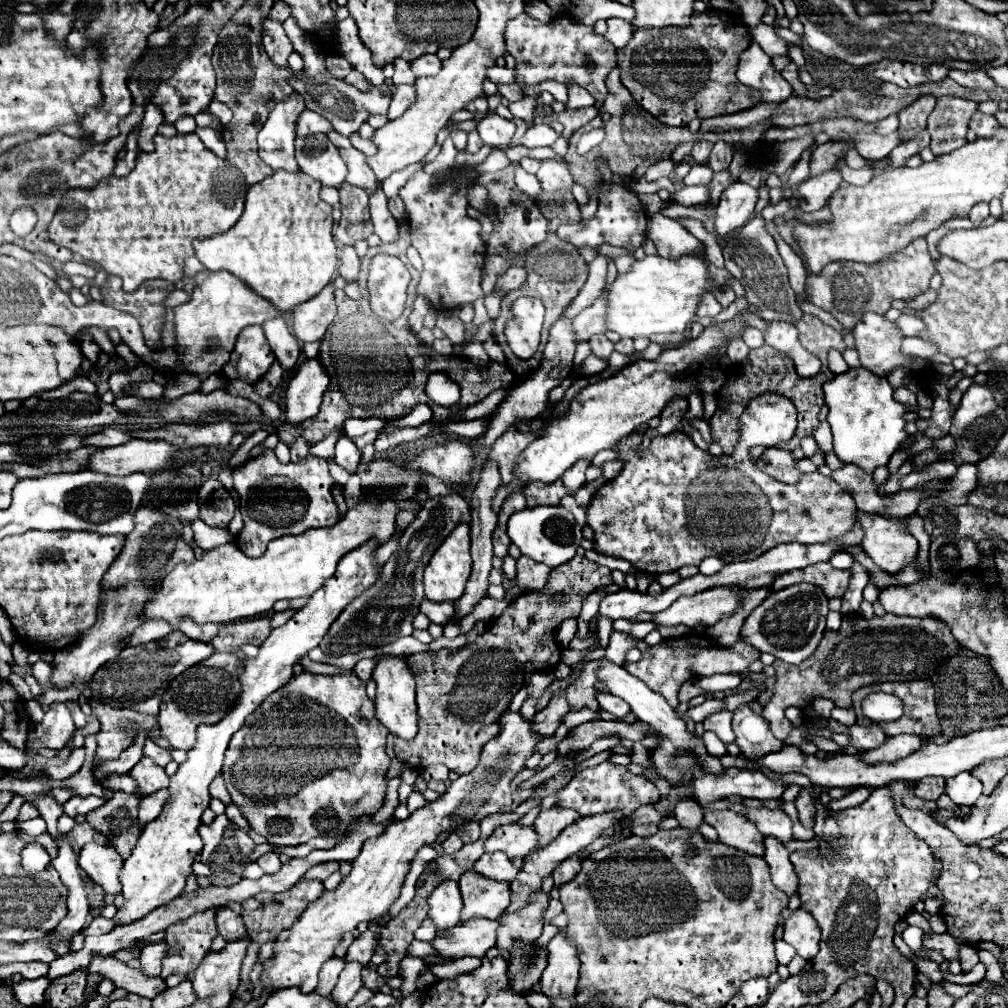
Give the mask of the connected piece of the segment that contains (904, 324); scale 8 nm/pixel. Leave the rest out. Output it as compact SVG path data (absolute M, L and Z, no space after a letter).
M903 314L899 320L897 320L897 326L901 328L901 332L905 336L917 336L923 332L923 320L919 320L917 316L913 314Z

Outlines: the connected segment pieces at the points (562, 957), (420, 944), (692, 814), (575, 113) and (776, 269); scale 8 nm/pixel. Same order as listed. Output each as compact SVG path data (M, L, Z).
M563 928L549 942L547 950L549 950L547 968L541 974L543 994L549 998L575 996L575 988L579 980L579 956L577 956L577 948L567 940Z
M413 940L409 946L409 956L419 956L419 958L429 958L435 954L435 948L431 946L431 942L423 942L423 940Z
M689 798L677 804L677 810L673 812L673 816L679 820L679 826L687 830L699 830L699 826L703 824L703 808Z
M591 106L591 108L583 108L583 110L563 111L561 113L544 114L538 113L537 109L534 109L534 123L551 124L554 121L561 122L565 126L563 130L563 138L569 138L577 128L585 126L589 120L593 120L597 116L597 106Z
M753 216L737 234L725 240L723 256L725 256L725 268L729 270L731 276L735 276L743 284L747 300L759 306L763 320L795 322L797 318L803 316L801 308L795 302L795 292L789 284L787 266L783 264L783 258L777 252L775 240L767 234L761 216Z

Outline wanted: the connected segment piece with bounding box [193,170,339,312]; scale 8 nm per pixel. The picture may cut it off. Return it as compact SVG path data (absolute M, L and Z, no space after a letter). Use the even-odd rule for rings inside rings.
M275 170L267 180L247 188L245 212L239 222L225 234L217 234L207 240L195 240L193 248L197 258L209 270L229 270L245 284L249 284L259 296L273 302L279 310L289 312L295 304L317 296L323 290L337 270L337 248L333 242L333 216L331 206L319 198L321 184L303 172L283 172Z

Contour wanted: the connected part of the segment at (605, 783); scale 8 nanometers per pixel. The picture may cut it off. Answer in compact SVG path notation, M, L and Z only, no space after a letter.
M603 762L595 768L585 768L579 774L575 774L569 780L569 784L559 792L557 804L561 804L561 808L577 810L579 816L593 816L593 814L601 814L601 812L621 810L619 818L623 818L623 816L629 816L631 812L635 812L639 806L655 802L659 796L661 794L653 782L645 780L643 776L635 776L615 764Z

